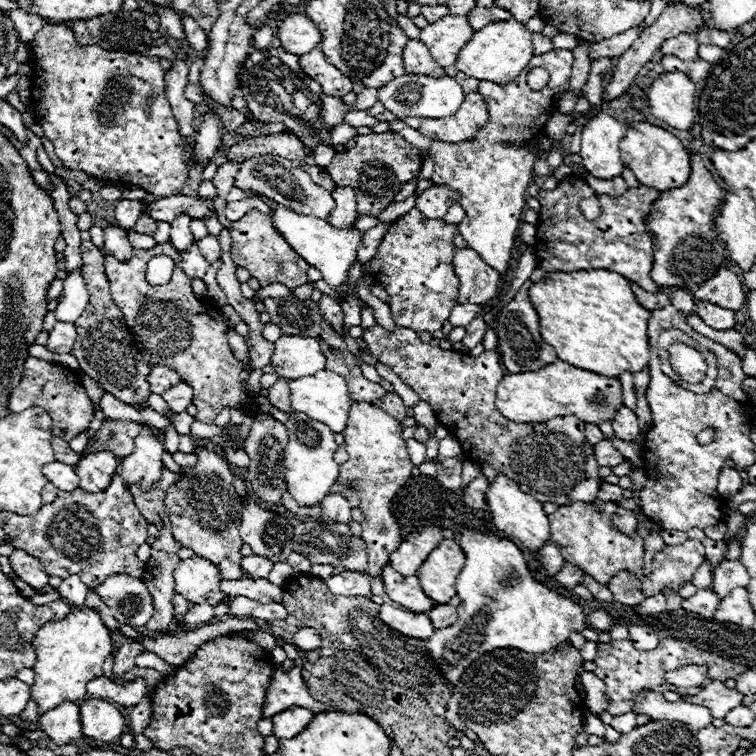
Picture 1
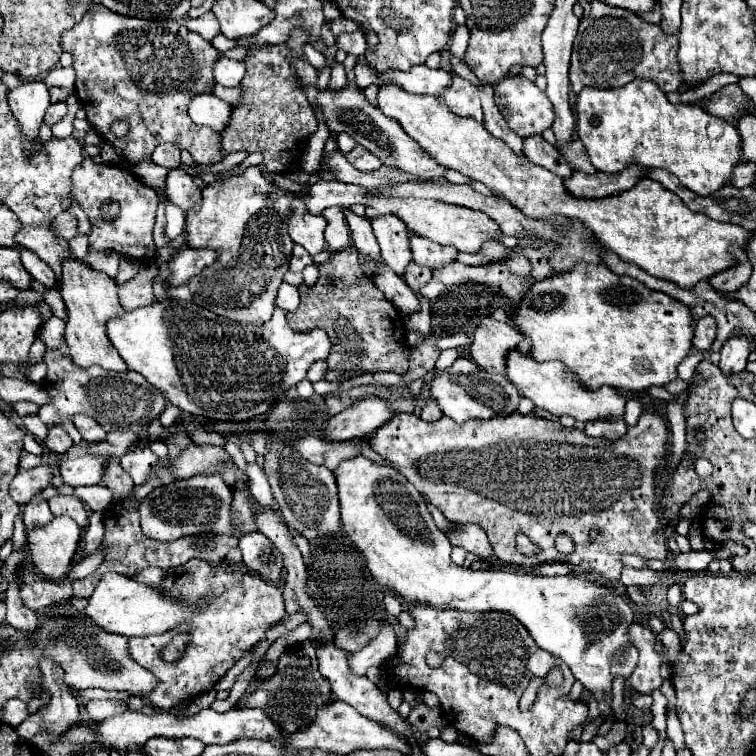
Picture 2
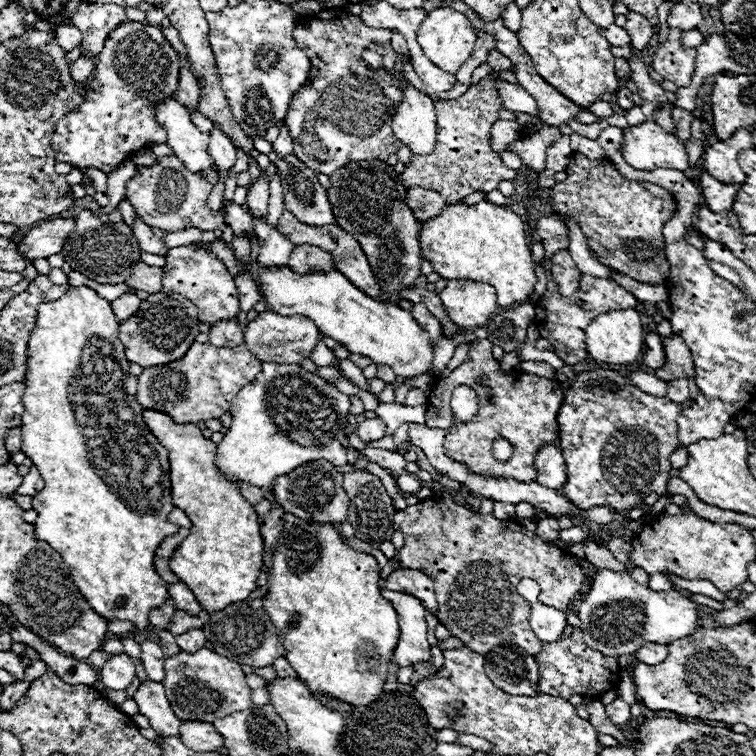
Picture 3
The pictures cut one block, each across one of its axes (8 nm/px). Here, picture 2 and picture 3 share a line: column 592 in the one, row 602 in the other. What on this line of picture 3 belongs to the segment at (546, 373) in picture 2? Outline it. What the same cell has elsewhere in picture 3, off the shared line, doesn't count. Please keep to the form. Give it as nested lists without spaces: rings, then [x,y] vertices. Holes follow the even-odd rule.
[[[382,588],[382,596],[392,602],[400,624],[400,638],[394,648],[394,662],[398,666],[416,666],[422,662],[430,662],[432,654],[428,642],[426,608],[420,604],[418,598],[404,592]]]

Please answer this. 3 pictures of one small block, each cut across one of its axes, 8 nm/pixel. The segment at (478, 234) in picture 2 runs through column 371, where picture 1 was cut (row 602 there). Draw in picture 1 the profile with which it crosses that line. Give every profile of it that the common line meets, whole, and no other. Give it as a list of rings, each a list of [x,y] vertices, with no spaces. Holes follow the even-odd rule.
[[[200,556],[180,560],[174,570],[176,592],[194,604],[218,604],[222,600],[220,574],[214,564]]]

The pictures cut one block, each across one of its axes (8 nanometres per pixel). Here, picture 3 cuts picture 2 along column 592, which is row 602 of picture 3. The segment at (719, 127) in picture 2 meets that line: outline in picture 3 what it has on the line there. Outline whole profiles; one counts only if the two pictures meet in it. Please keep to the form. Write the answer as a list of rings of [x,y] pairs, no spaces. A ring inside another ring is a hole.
[[[70,286],[70,290],[54,300],[44,302],[38,306],[36,326],[30,334],[28,344],[28,368],[26,368],[26,390],[24,390],[24,406],[26,412],[22,414],[22,452],[34,462],[34,466],[40,470],[40,476],[44,478],[44,488],[34,496],[34,510],[38,512],[38,518],[34,522],[38,540],[46,540],[54,550],[60,552],[60,556],[68,564],[68,572],[72,580],[78,584],[82,596],[88,600],[88,604],[106,620],[128,620],[132,622],[140,632],[150,626],[150,610],[160,608],[168,600],[166,582],[158,576],[154,568],[154,554],[160,546],[160,542],[166,536],[172,536],[178,532],[178,526],[168,520],[168,514],[172,512],[174,504],[170,498],[170,460],[168,450],[156,440],[156,436],[148,430],[148,426],[142,420],[144,408],[136,402],[136,386],[138,378],[128,372],[130,362],[124,356],[124,346],[118,340],[118,318],[110,306],[108,300],[100,298],[96,290],[88,286]]]

